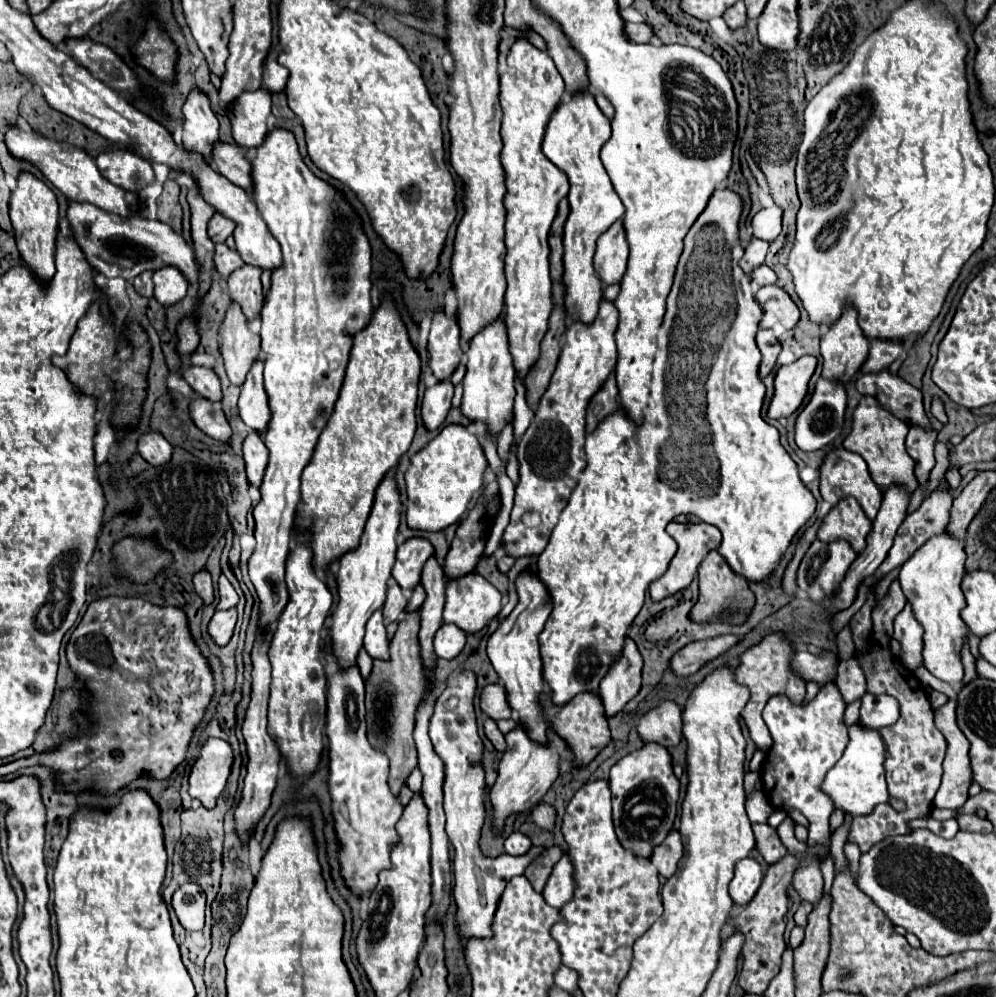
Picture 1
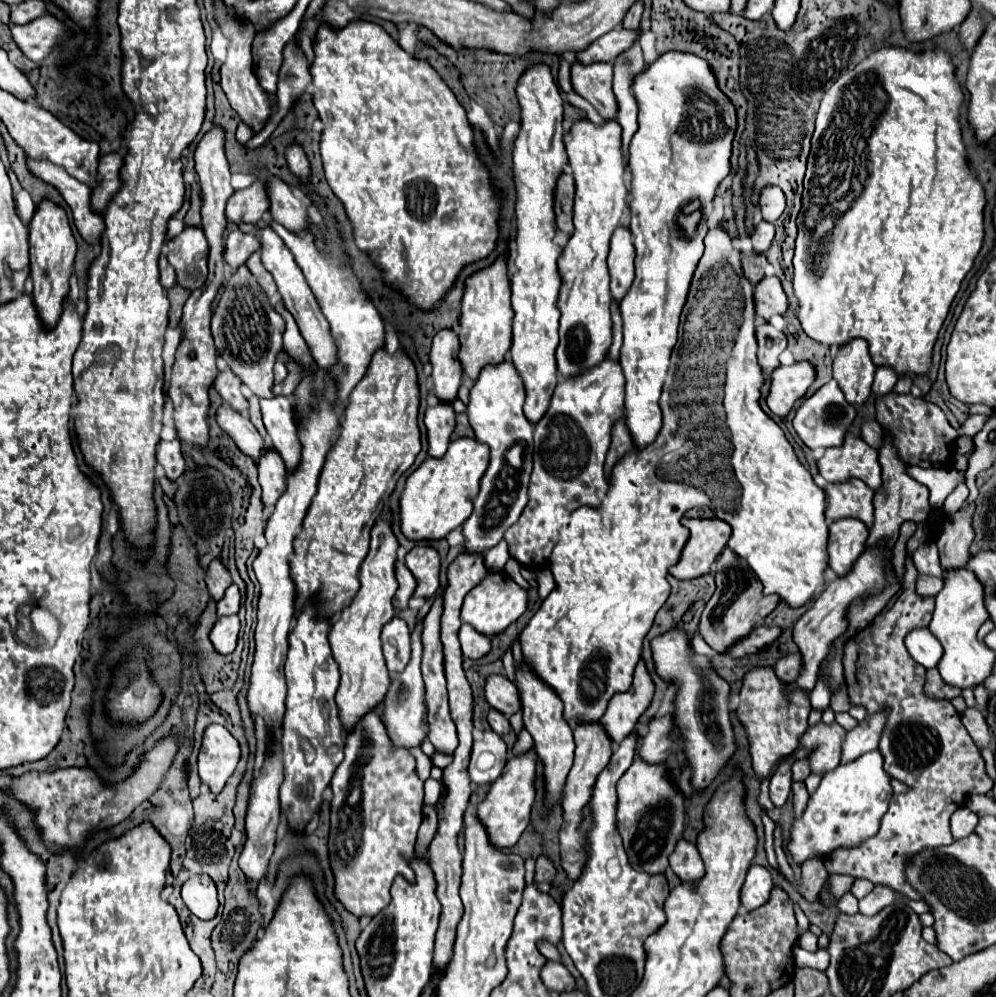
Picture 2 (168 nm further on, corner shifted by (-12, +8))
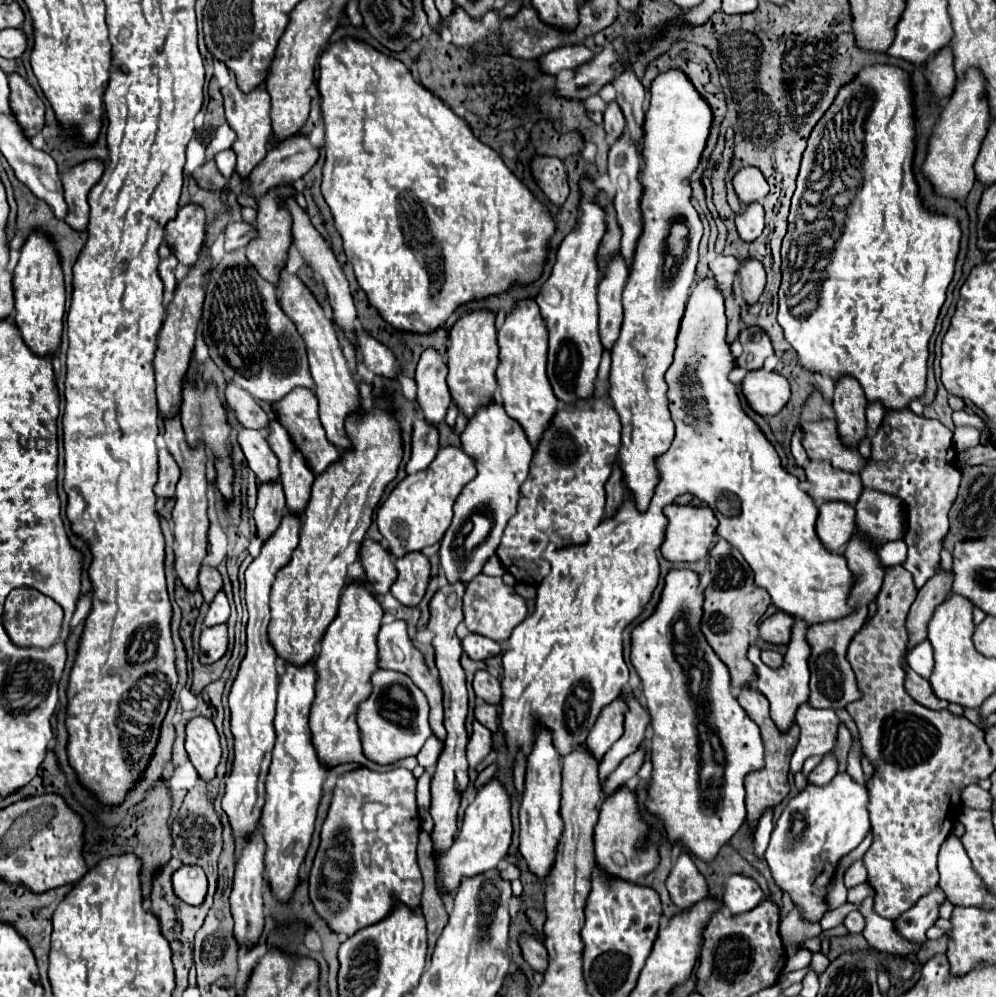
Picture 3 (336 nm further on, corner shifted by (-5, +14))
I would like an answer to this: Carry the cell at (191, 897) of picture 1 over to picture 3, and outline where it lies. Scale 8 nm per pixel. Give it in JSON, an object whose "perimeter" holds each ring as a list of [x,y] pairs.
{"perimeter":[[[181,865],[173,873],[173,891],[187,905],[201,905],[207,895],[207,877],[199,865]]]}

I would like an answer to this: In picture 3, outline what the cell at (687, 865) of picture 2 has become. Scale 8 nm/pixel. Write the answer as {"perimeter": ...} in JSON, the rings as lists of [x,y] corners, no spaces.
{"perimeter":[[[681,853],[675,867],[671,869],[671,875],[667,879],[667,889],[671,901],[683,911],[691,909],[695,903],[703,901],[709,895],[709,887],[703,875],[697,871],[695,863],[687,853]]]}

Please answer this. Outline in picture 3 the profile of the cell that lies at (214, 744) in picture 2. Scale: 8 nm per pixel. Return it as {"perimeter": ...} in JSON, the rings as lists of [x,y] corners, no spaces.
{"perimeter":[[[195,717],[187,723],[187,739],[185,739],[185,751],[197,769],[199,777],[203,781],[211,781],[215,777],[215,767],[221,759],[221,745],[219,735],[211,719],[207,717]]]}

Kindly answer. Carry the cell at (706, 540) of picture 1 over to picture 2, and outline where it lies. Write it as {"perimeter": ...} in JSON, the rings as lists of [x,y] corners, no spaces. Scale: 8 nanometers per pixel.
{"perimeter":[[[682,519],[690,529],[690,539],[680,555],[680,561],[670,567],[670,575],[680,581],[702,577],[710,571],[712,561],[726,547],[730,539],[730,525],[720,519]]]}

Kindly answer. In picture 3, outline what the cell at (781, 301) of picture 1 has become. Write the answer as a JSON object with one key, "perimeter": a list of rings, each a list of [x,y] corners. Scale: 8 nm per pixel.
{"perimeter":[[[745,259],[735,273],[733,291],[745,303],[755,303],[765,287],[765,269],[757,259]]]}

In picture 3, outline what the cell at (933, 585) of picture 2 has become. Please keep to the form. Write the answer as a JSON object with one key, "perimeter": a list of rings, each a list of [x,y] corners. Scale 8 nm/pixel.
{"perimeter":[[[905,409],[905,413],[887,413],[871,439],[871,457],[861,471],[865,487],[893,493],[901,497],[909,509],[909,527],[905,535],[907,559],[903,567],[913,575],[917,589],[937,573],[939,553],[949,531],[947,513],[959,489],[961,473],[953,463],[955,449],[951,445],[953,433],[943,423],[917,417],[909,409]]]}

